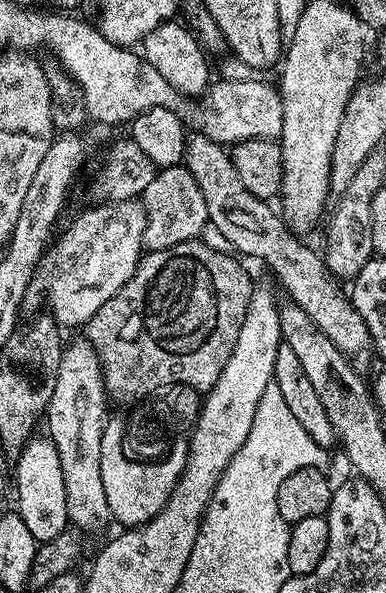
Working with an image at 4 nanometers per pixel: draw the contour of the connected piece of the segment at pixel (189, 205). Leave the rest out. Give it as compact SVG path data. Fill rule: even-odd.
M184 164L178 166L165 166L157 169L154 180L150 180L146 192L142 196L142 205L145 214L148 215L146 228L144 229L144 250L165 250L174 244L191 242L199 239L203 235L204 227L209 225L205 197L198 188L198 183L194 180Z

